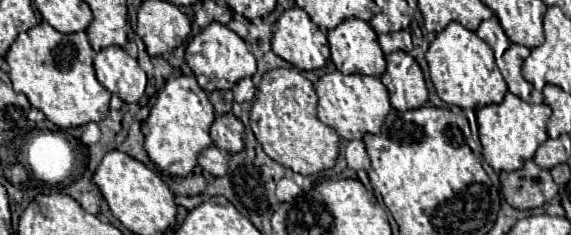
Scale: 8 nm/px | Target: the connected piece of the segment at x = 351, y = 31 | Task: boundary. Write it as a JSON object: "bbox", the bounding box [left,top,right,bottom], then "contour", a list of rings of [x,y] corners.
{"bbox":[328,17,386,77],"contour":[[[350,17],[328,31],[332,63],[344,75],[362,73],[380,77],[386,71],[384,53],[378,45],[378,35],[370,23]]]}

